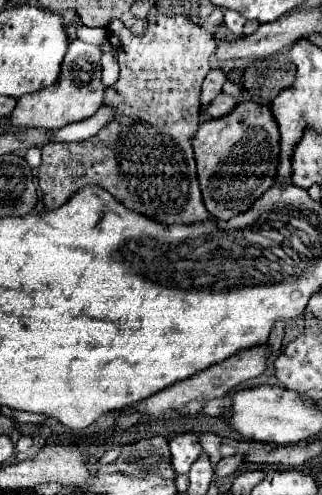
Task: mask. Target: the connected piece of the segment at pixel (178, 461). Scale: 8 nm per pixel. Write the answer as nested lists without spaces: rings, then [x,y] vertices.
[[[197,433],[175,435],[169,441],[169,447],[171,447],[171,463],[173,463],[175,473],[189,473],[191,463],[195,463],[199,455],[203,453]]]

